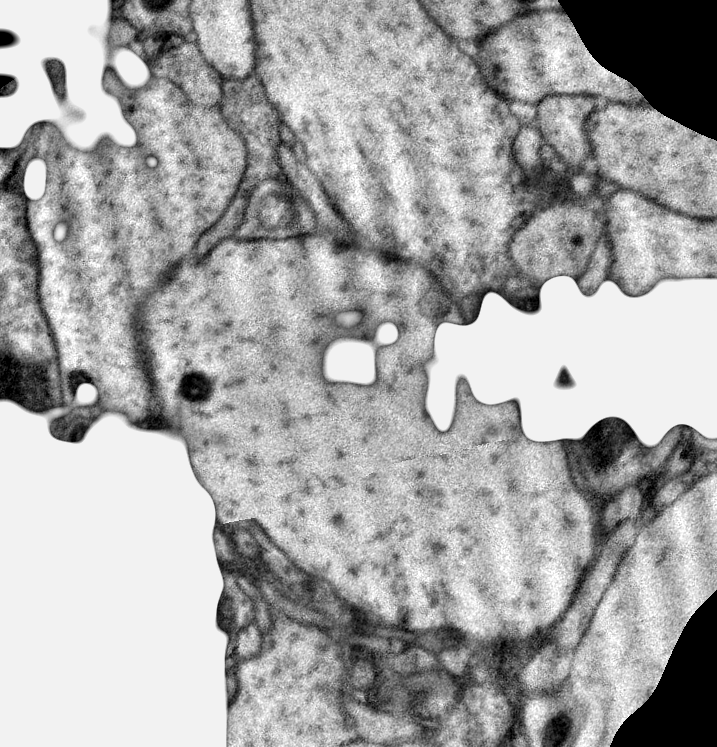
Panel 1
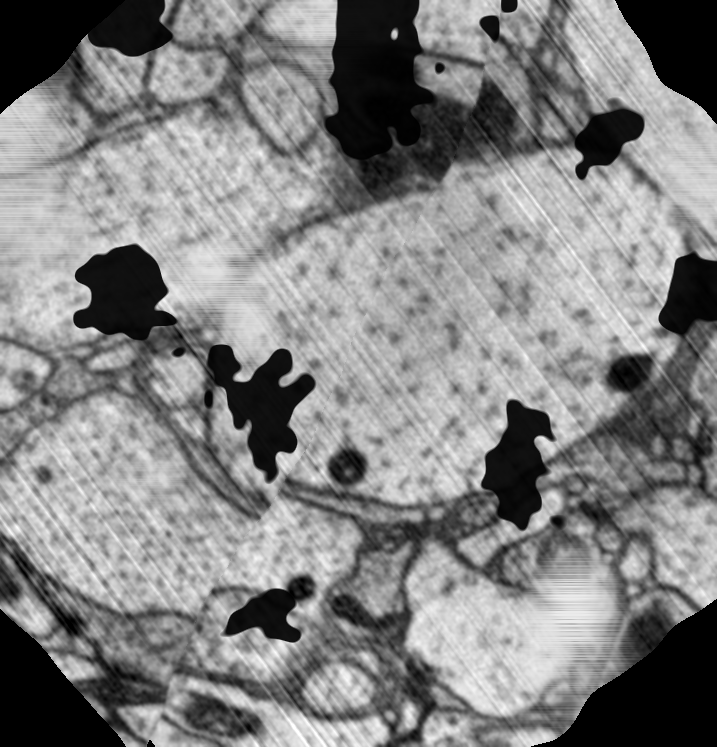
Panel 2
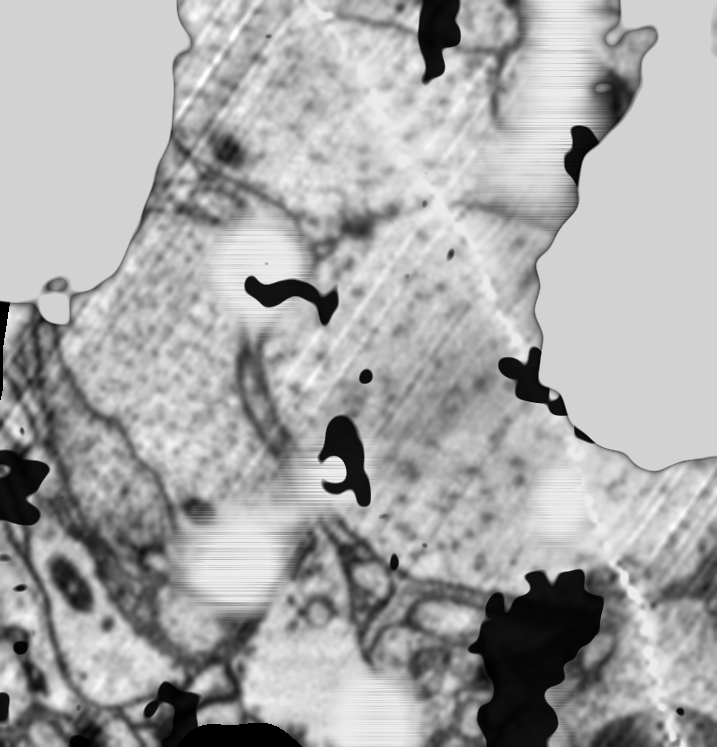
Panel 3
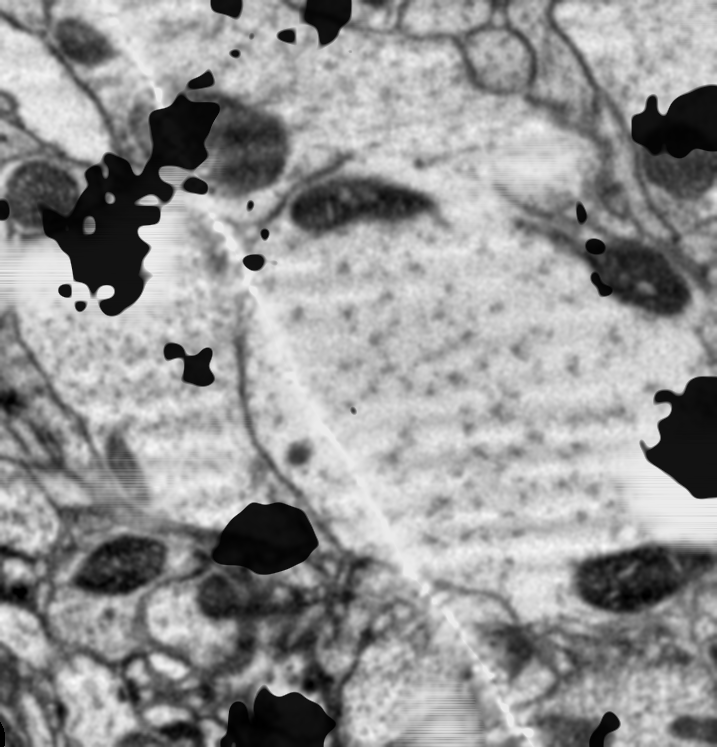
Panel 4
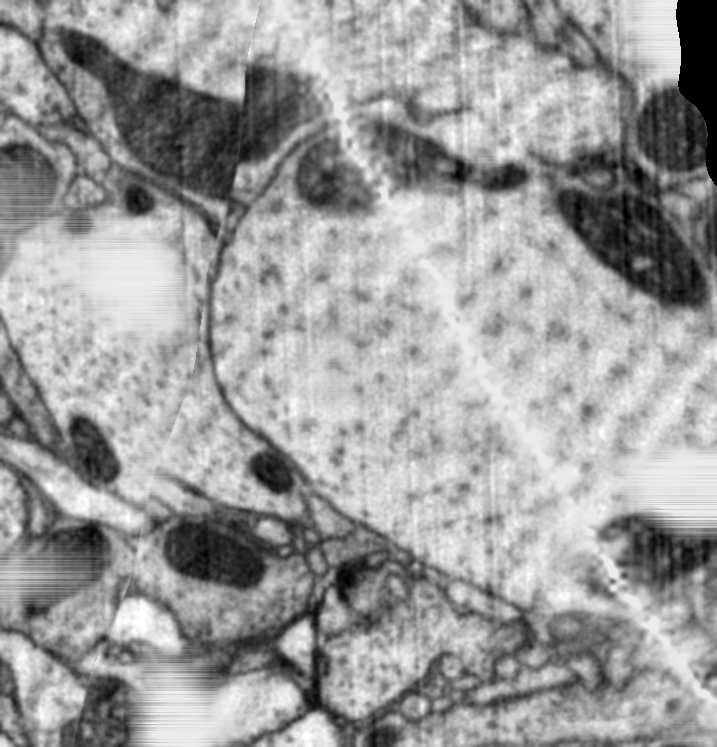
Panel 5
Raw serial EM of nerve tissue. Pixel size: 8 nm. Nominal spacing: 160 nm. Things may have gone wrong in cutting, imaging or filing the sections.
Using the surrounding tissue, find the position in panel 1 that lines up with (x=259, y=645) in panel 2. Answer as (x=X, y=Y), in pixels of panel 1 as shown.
(x=14, y=360)

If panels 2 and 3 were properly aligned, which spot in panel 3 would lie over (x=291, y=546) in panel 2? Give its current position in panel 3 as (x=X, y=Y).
(x=220, y=485)

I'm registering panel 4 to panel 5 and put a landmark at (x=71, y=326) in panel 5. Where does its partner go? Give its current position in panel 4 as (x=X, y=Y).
(x=99, y=333)

